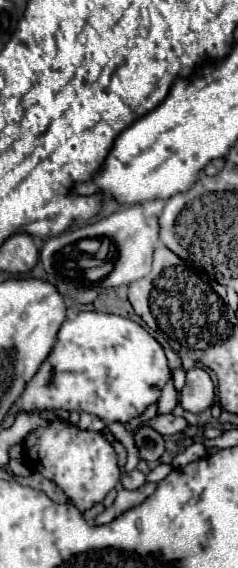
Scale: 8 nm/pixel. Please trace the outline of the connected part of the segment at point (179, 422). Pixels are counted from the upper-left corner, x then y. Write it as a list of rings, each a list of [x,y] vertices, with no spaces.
[[[157,414],[153,418],[149,418],[147,422],[143,422],[149,428],[155,428],[159,434],[177,434],[181,430],[185,430],[187,422],[183,418],[177,418],[173,414]]]

